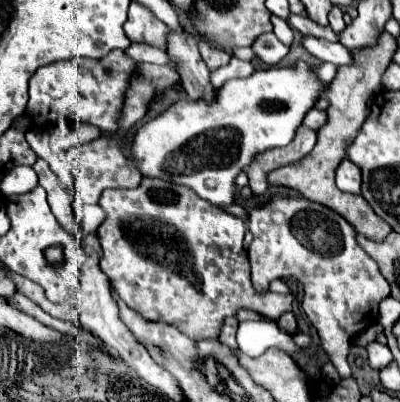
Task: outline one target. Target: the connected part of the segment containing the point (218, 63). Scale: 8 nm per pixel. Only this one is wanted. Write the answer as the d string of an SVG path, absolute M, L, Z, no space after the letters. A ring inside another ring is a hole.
M204 39L198 41L198 49L200 49L200 55L202 55L202 59L210 71L214 71L214 69L218 69L230 61L230 53L220 51L216 45L212 45Z

